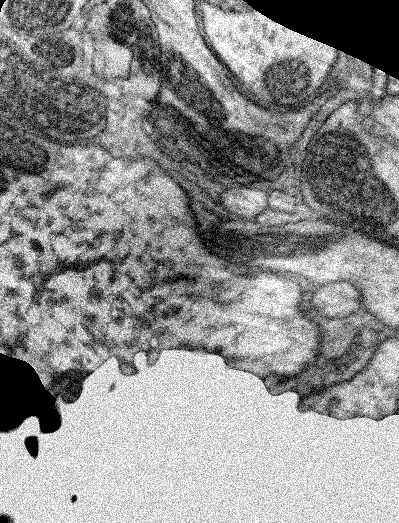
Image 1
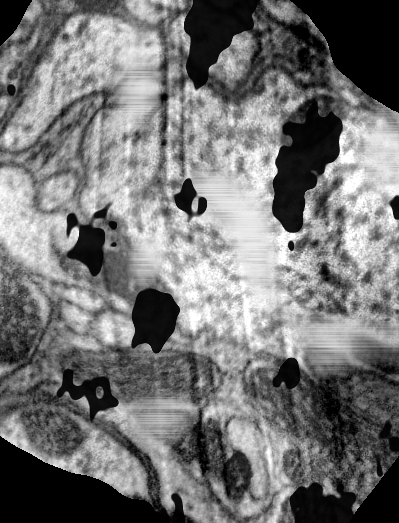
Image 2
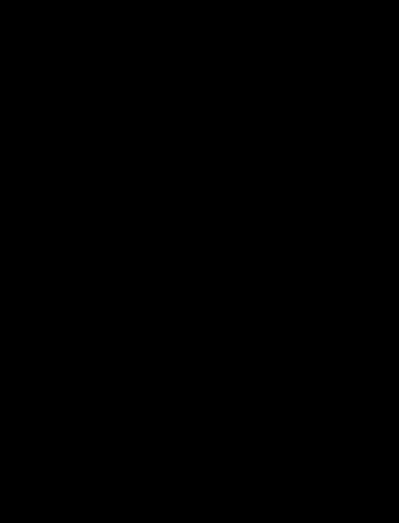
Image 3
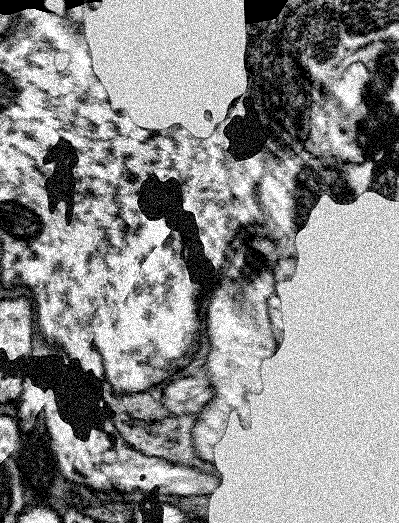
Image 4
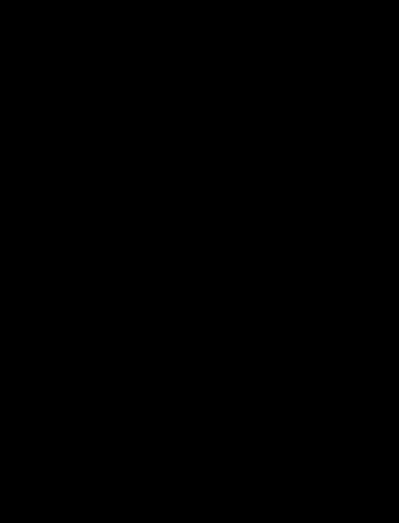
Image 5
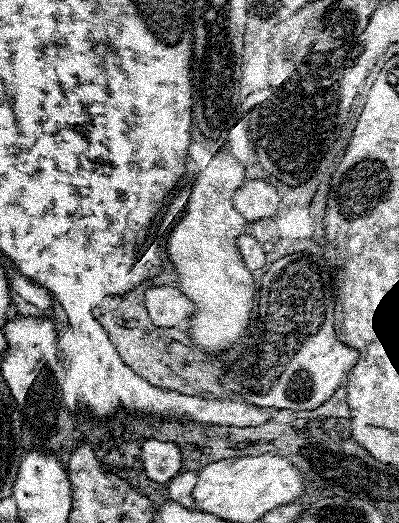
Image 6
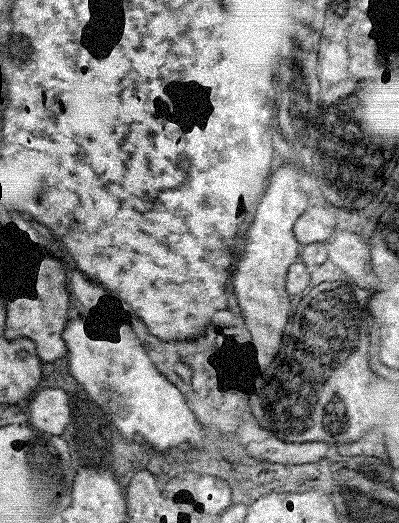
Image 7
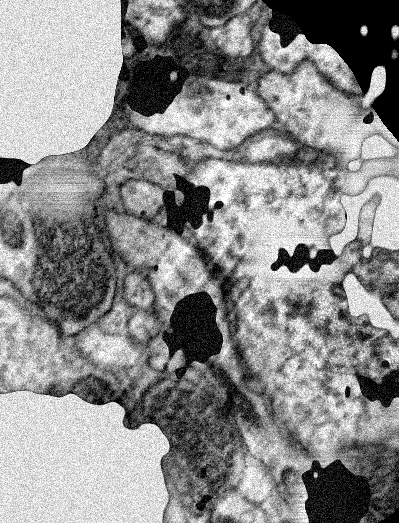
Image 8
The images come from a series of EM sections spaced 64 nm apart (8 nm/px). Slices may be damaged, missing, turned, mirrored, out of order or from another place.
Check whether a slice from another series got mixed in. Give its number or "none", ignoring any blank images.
none

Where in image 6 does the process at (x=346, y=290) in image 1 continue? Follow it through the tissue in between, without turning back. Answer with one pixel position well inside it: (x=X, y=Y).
(x=167, y=304)

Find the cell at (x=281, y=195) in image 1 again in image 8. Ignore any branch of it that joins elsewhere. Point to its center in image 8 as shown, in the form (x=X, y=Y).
(x=142, y=325)

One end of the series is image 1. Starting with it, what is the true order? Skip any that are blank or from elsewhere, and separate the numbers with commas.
1, 2, 4, 6, 7, 8

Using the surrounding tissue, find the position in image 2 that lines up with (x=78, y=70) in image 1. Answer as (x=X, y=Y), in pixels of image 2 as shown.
(x=278, y=438)

